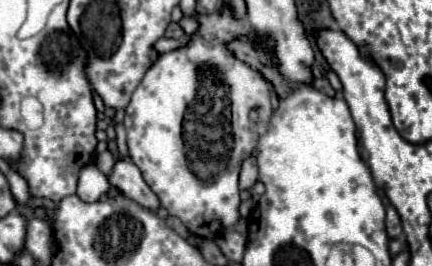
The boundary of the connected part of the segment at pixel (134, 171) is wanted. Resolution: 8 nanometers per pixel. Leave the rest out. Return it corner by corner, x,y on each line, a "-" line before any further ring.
126,159
116,161
114,171
110,175
110,183
120,189
126,197
130,197
132,201
136,201
138,205
156,211
160,207
160,199
158,195
154,195
154,191
144,183
140,169

